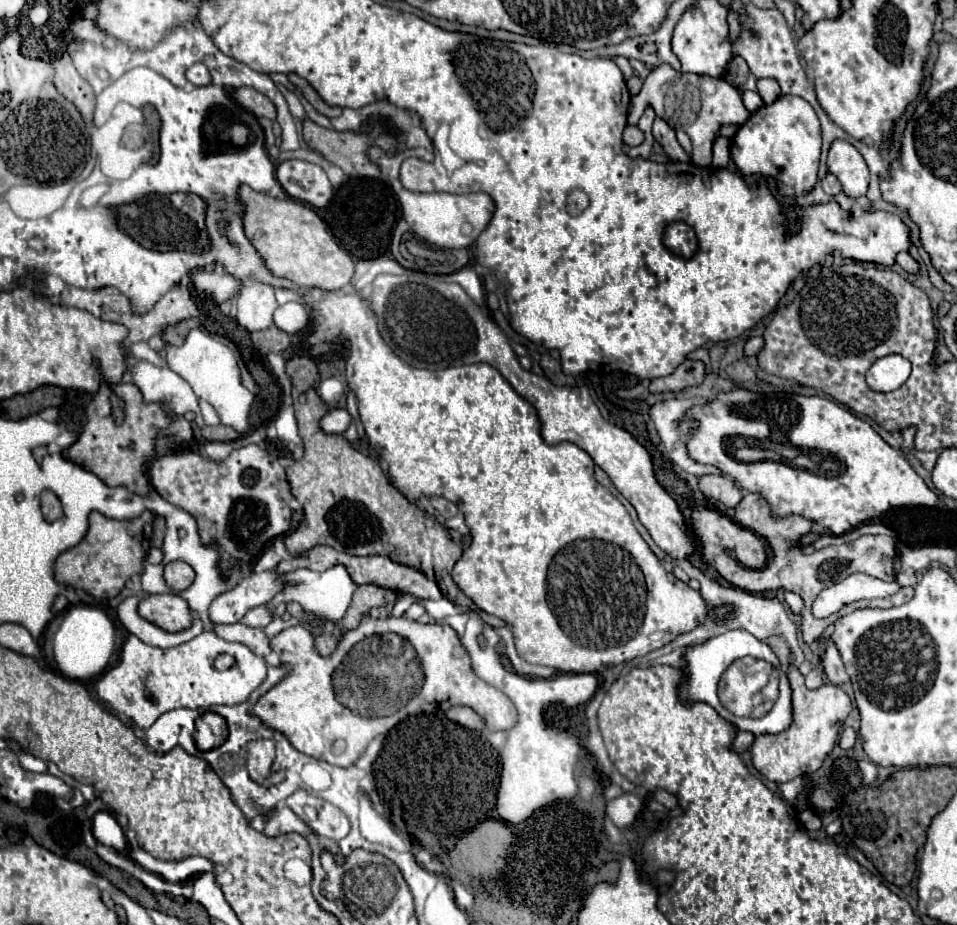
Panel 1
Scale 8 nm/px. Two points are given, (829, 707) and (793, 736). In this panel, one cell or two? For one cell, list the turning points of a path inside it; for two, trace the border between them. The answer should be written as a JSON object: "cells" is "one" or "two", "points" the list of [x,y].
{"cells":"one","points":[[814,724]]}

